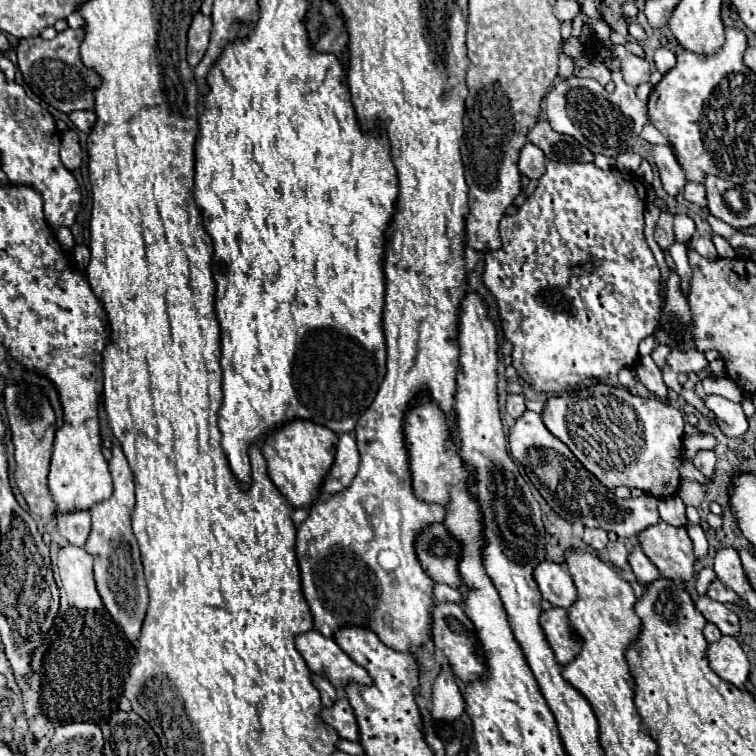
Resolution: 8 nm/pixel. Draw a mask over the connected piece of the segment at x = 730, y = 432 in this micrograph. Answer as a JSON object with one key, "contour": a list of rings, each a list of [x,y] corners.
{"contour":[[[707,396],[705,406],[713,412],[715,422],[725,436],[743,436],[747,432],[747,418],[741,404],[735,404],[723,396]]]}

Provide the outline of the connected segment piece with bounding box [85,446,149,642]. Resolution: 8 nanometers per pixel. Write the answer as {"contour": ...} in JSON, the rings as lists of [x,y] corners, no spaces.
{"contour":[[[113,446],[113,458],[109,462],[109,470],[113,476],[113,496],[105,502],[95,504],[89,512],[93,518],[91,534],[87,538],[85,550],[93,556],[93,572],[95,572],[95,584],[97,592],[113,616],[123,626],[125,636],[129,640],[137,640],[143,618],[145,618],[149,597],[148,589],[143,576],[143,564],[139,556],[137,540],[131,532],[131,512],[135,508],[135,486],[133,486],[133,472],[125,460],[125,454],[119,446]]]}

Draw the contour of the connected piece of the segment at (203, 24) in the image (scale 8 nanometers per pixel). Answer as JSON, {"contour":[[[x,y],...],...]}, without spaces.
{"contour":[[[201,12],[193,18],[193,24],[189,28],[189,44],[187,44],[187,62],[195,68],[209,46],[209,34],[211,34],[211,18],[203,16]]]}

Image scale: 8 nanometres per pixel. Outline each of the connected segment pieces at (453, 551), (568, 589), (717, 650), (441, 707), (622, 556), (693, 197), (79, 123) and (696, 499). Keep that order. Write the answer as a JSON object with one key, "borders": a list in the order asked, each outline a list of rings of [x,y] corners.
{"borders":[[[[431,524],[417,534],[415,554],[421,562],[421,568],[435,582],[443,582],[451,588],[461,588],[461,578],[457,572],[461,546],[449,536],[443,524]]],[[[543,560],[535,568],[533,578],[541,590],[541,596],[545,600],[549,600],[553,606],[569,608],[573,604],[573,600],[577,598],[577,590],[575,590],[569,570],[557,562]]],[[[723,636],[721,640],[709,644],[707,650],[709,666],[727,682],[737,688],[743,688],[749,676],[749,660],[735,636]]],[[[443,664],[443,670],[433,684],[431,716],[437,722],[449,722],[451,724],[451,722],[455,722],[455,718],[461,718],[463,712],[465,712],[463,694],[459,690],[459,686],[455,684],[455,676],[453,676],[449,664]]],[[[615,540],[615,542],[609,542],[607,544],[607,554],[609,554],[609,560],[617,566],[617,568],[625,568],[627,566],[627,548],[621,540]]],[[[687,182],[687,184],[683,186],[683,196],[685,196],[689,202],[697,204],[697,206],[705,206],[705,204],[707,204],[703,184],[697,184],[697,182]]],[[[83,110],[83,112],[71,112],[69,120],[81,130],[81,132],[89,132],[93,122],[95,122],[95,112],[93,110]]],[[[683,480],[683,484],[679,486],[677,494],[679,494],[679,498],[681,498],[687,506],[695,506],[695,508],[697,508],[697,506],[703,502],[705,486],[701,486],[701,484],[697,484],[697,482],[687,482],[687,480]]]]}

